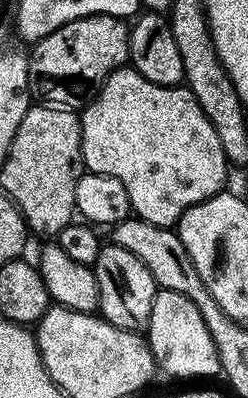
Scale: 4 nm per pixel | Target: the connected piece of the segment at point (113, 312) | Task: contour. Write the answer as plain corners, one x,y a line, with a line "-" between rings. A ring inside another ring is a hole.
112,245
102,246
99,257
91,264
95,281
99,285
97,306
102,319
124,331
148,332
151,321
151,305
159,290
147,265
135,253

